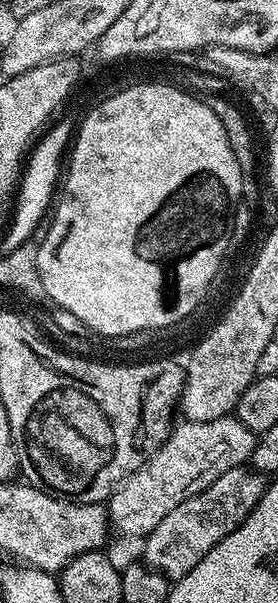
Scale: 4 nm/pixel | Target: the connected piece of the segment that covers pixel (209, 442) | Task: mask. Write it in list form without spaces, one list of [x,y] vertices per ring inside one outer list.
[[[234,414],[213,421],[180,422],[167,440],[138,467],[131,476],[116,487],[106,504],[109,523],[123,535],[145,537],[168,513],[173,513],[181,501],[189,501],[201,493],[217,477],[229,469],[242,467],[250,460],[255,448],[255,436]]]

